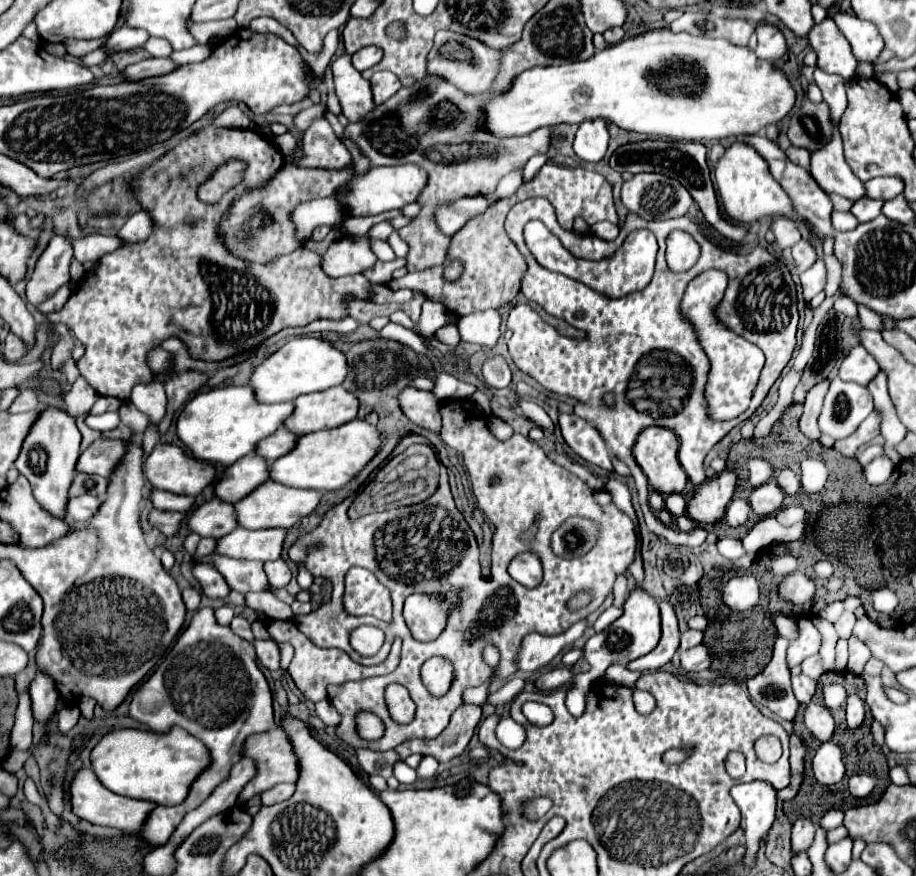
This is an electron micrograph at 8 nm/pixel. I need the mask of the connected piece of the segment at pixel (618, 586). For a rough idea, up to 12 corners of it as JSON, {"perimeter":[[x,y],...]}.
{"perimeter":[[625,575],[615,581],[613,605],[623,607],[627,599]]}

